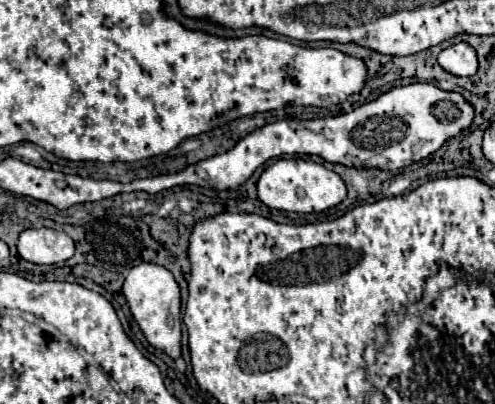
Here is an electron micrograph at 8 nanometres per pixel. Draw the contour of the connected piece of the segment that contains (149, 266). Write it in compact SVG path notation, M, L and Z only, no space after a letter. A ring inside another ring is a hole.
M140 263L130 269L122 293L148 343L172 359L180 359L180 287L172 273L154 263Z

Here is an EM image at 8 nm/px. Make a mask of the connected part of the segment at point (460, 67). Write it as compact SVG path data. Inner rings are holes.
M454 43L438 55L438 63L444 71L458 75L458 77L472 77L478 69L478 57L472 45L468 43Z

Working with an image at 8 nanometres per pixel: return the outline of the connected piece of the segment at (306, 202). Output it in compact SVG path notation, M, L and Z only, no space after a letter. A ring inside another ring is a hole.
M278 159L258 179L258 199L280 211L296 211L296 213L322 213L330 207L336 207L346 199L344 181L330 169L320 163L304 161L304 159Z

